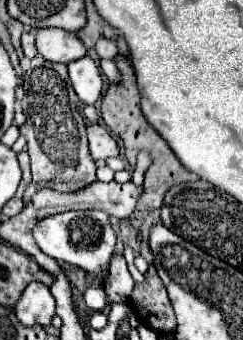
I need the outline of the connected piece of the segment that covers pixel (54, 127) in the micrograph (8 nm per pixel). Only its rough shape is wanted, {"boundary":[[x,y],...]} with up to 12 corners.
{"boundary":[[35,57],[21,105],[33,181],[95,181],[67,67]]}

